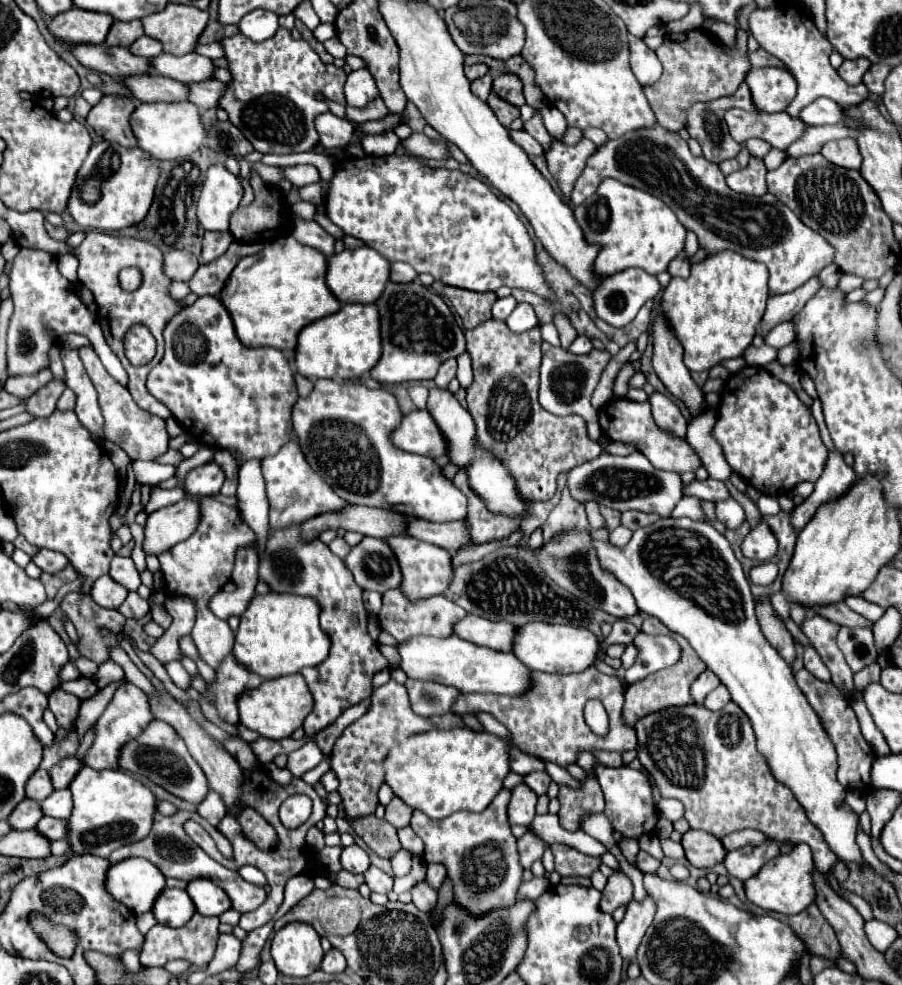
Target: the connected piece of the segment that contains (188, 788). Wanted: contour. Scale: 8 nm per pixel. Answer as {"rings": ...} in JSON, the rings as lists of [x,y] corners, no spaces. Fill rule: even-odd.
{"rings":[[[152,721],[140,737],[136,737],[132,743],[124,745],[124,751],[120,753],[120,767],[124,767],[124,771],[130,771],[134,775],[148,777],[150,781],[164,787],[166,791],[170,791],[176,797],[180,797],[188,803],[194,803],[194,805],[202,803],[210,791],[208,779],[206,779],[204,771],[200,769],[200,765],[188,753],[184,739],[180,739],[180,735],[174,731],[174,727],[164,721]]]}

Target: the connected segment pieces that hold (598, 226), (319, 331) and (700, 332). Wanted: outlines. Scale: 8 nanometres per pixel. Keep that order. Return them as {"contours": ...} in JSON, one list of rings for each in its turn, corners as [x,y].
{"contours":[[[[604,179],[598,187],[598,191],[588,197],[584,201],[584,205],[580,207],[574,207],[574,215],[576,215],[576,221],[578,225],[582,227],[586,239],[590,243],[600,243],[602,245],[602,251],[600,255],[596,257],[596,273],[602,275],[602,277],[608,277],[608,275],[614,275],[618,271],[624,271],[628,267],[640,267],[644,271],[648,271],[650,275],[658,275],[662,271],[666,271],[668,263],[684,249],[684,239],[686,239],[686,229],[682,227],[682,223],[678,221],[676,213],[672,209],[666,207],[666,203],[642,189],[636,189],[636,187],[630,187],[630,185],[624,185],[616,179]]],[[[342,305],[340,311],[306,325],[298,335],[294,353],[296,371],[316,379],[356,379],[368,373],[380,359],[380,321],[376,305]]],[[[720,251],[708,255],[704,261],[694,263],[690,277],[672,277],[670,285],[662,293],[662,313],[674,327],[678,341],[684,347],[684,363],[690,371],[708,371],[722,359],[740,357],[744,349],[752,343],[756,335],[756,325],[760,323],[768,301],[768,267],[752,259],[744,259],[736,251]]]]}

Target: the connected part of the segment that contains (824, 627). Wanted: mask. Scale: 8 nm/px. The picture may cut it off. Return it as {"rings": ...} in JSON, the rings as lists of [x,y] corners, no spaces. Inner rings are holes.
{"rings":[[[814,613],[812,617],[806,617],[802,631],[810,639],[812,647],[818,651],[818,655],[822,657],[824,665],[830,669],[832,683],[836,683],[844,693],[852,693],[852,689],[854,689],[852,671],[850,671],[842,651],[836,645],[836,635],[840,631],[840,625]]]}

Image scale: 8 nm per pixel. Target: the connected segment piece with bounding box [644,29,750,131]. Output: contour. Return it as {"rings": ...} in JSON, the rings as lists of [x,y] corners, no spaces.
{"rings":[[[744,29],[736,35],[738,45],[736,49],[720,47],[708,33],[702,31],[686,31],[686,33],[668,33],[664,37],[664,43],[656,49],[658,59],[662,61],[664,73],[654,83],[644,87],[644,93],[652,105],[652,111],[656,113],[658,123],[668,131],[682,129],[686,121],[686,111],[694,103],[700,101],[714,101],[724,95],[736,93],[738,85],[744,81],[748,73],[748,57],[746,57],[746,39],[748,33]]]}

